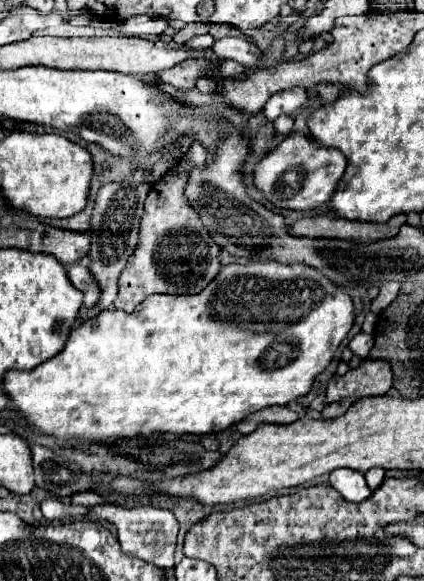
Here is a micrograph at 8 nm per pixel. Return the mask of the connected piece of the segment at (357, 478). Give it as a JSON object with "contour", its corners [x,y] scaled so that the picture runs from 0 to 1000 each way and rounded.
{"contour":[[[828,806],[785,809],[776,819],[776,833],[818,861],[818,864],[856,864],[875,854],[875,843],[851,812],[833,812]]]}

